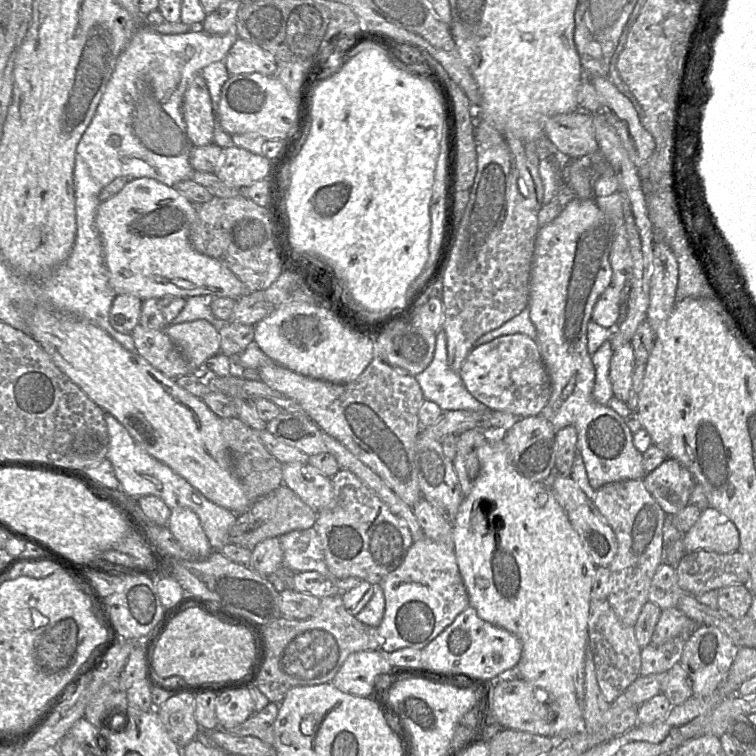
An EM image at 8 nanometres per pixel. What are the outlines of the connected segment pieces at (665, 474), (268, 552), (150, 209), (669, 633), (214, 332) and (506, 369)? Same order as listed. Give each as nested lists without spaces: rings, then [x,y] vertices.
[[[672,458],[666,459],[656,469],[646,474],[643,483],[667,515],[674,515],[689,505],[690,495],[697,485],[690,471]]]
[[[278,537],[267,538],[252,549],[250,568],[263,577],[272,576],[283,562],[283,549]]]
[[[147,177],[130,180],[119,193],[101,202],[97,209],[95,224],[103,244],[105,264],[109,273],[109,281],[116,294],[131,294],[144,301],[150,298],[158,299],[165,296],[188,298],[200,295],[211,295],[217,298],[231,298],[237,300],[242,296],[252,293],[225,264],[214,258],[200,254],[192,247],[189,237],[193,223],[196,220],[196,216],[196,205],[182,196],[175,187],[167,186],[155,179]]]
[[[677,607],[664,609],[651,637],[651,644],[662,645],[682,634],[693,633],[696,624]]]
[[[206,320],[174,324],[166,333],[193,369],[220,353],[219,331]]]
[[[520,333],[500,336],[486,344],[475,346],[463,362],[459,374],[467,391],[487,408],[508,412],[519,418],[540,414],[551,395],[550,377],[538,345],[534,339]]]

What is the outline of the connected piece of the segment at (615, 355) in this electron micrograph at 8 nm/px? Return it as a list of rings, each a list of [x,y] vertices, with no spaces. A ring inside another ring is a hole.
[[[631,342],[613,351],[609,365],[609,377],[614,397],[626,402],[632,385],[635,367],[634,351]]]

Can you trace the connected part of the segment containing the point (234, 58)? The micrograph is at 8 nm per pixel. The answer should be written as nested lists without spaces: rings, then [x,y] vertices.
[[[237,39],[223,59],[230,75],[261,73],[275,77],[276,58],[267,50],[250,41]]]

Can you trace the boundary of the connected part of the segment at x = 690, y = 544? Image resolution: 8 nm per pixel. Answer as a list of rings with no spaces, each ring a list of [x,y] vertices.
[[[702,510],[697,522],[682,535],[686,553],[710,550],[720,554],[734,553],[740,545],[735,524],[718,510]]]

